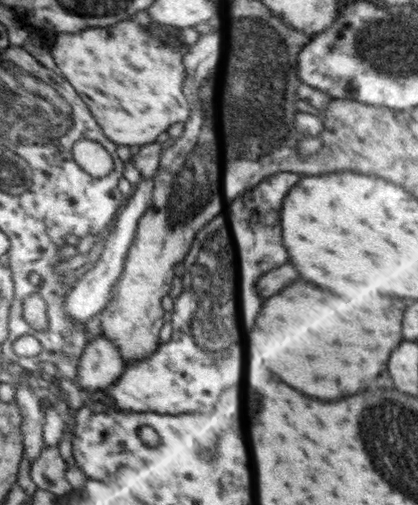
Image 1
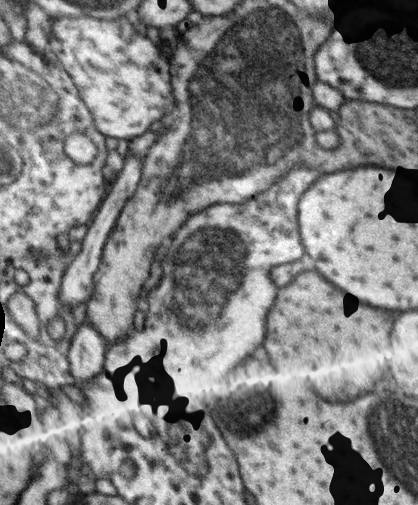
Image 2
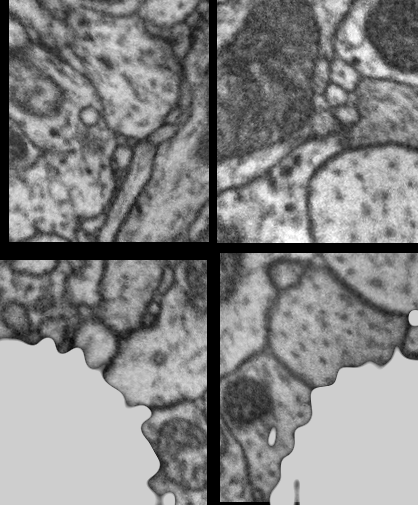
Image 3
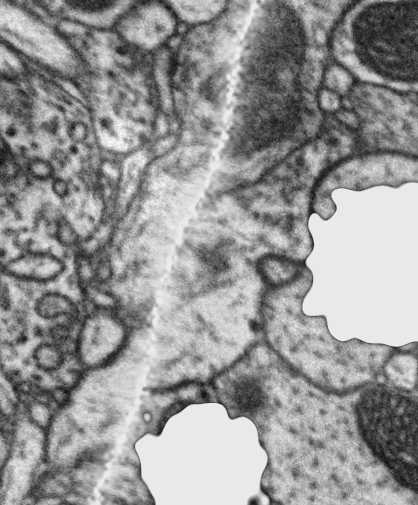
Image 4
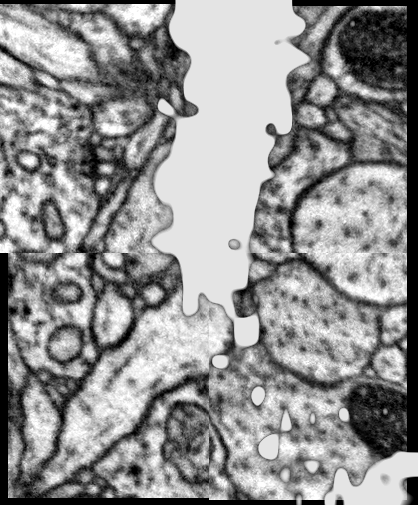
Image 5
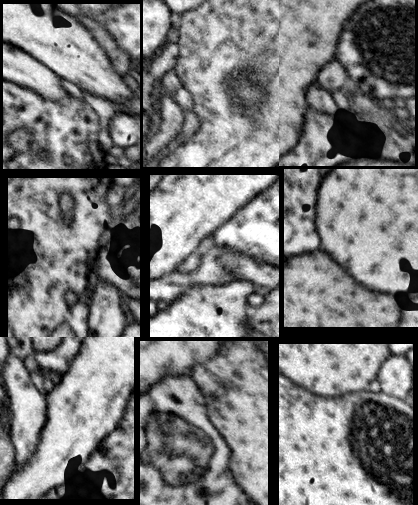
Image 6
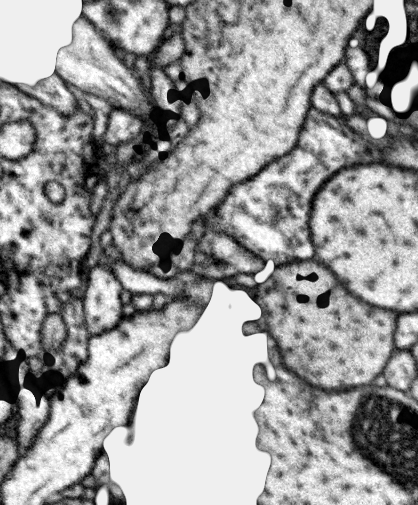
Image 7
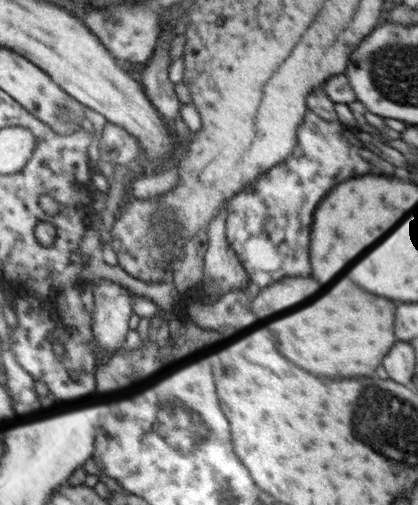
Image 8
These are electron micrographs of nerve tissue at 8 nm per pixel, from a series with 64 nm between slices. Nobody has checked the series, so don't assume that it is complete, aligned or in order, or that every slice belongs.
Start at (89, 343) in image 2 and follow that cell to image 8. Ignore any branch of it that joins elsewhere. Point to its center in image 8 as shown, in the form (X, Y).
(114, 307)

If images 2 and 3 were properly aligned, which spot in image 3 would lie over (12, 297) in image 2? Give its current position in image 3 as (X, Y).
(8, 305)

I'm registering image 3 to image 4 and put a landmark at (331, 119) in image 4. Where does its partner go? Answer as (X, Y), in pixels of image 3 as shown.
(337, 112)

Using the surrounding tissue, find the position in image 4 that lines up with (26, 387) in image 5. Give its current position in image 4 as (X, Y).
(9, 396)

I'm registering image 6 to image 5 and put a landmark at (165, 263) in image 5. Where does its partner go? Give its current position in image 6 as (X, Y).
(160, 276)

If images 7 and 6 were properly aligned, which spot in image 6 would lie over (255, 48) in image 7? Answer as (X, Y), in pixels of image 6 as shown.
(251, 45)

